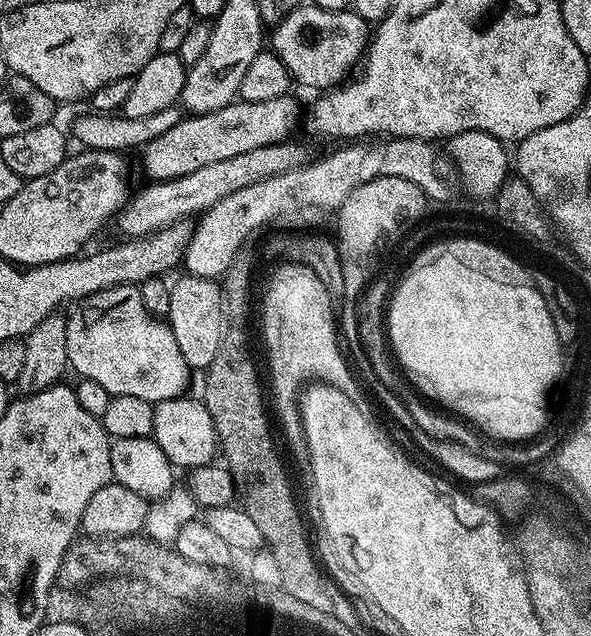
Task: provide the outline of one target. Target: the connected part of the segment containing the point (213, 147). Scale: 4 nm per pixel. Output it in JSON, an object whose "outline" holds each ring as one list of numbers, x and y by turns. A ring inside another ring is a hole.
{"outline":[[293,95,263,99,263,103,238,99,215,113,182,119,175,127,171,127,171,131,144,146,145,171,154,182,173,181,177,177,191,175,191,171,199,171,199,167,207,163,235,159,235,155,255,151,255,147,288,142,300,121,301,105]]}

